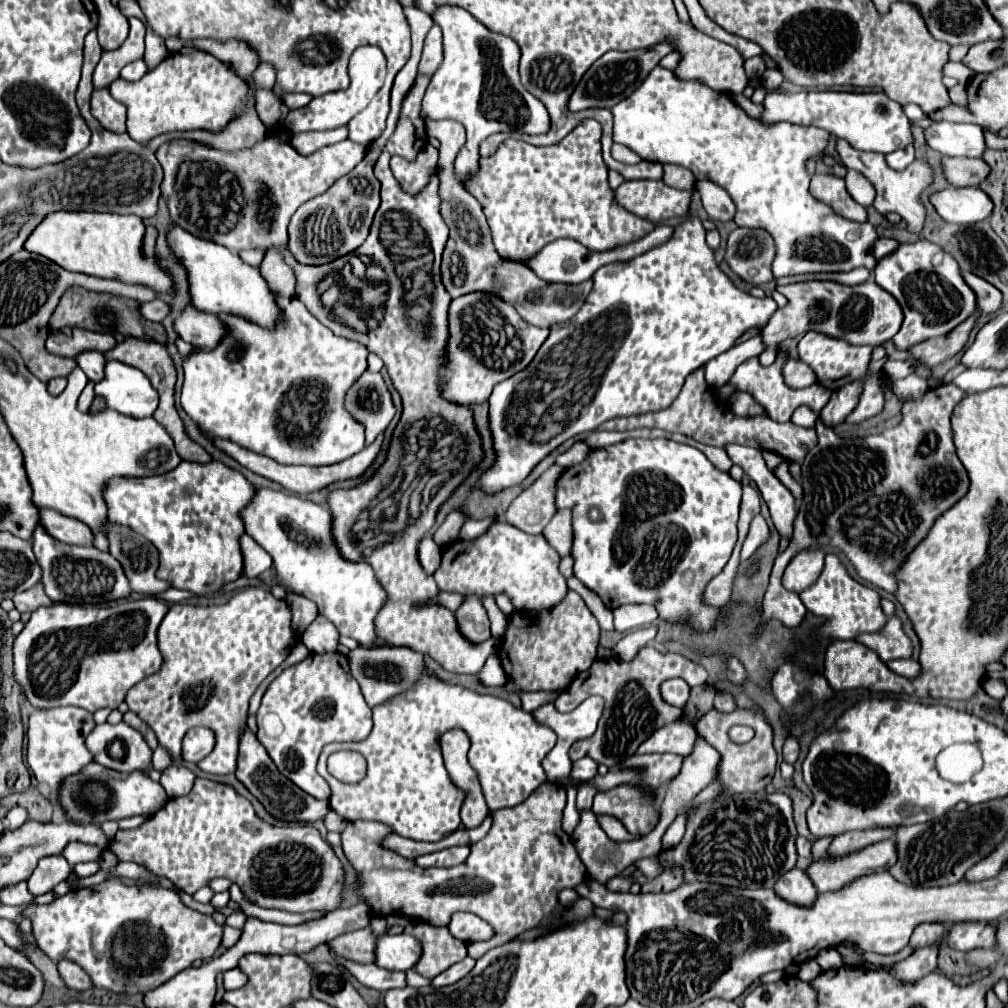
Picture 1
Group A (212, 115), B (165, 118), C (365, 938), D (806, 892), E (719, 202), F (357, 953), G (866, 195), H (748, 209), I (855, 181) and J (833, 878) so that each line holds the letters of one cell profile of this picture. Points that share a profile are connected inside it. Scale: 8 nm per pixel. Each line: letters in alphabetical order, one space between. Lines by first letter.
A B
C F
D
E
G I
H
J

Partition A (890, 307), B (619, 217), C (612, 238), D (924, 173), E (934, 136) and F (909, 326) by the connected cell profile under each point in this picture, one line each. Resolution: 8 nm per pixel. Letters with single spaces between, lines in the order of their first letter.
A
B C
D
E
F

